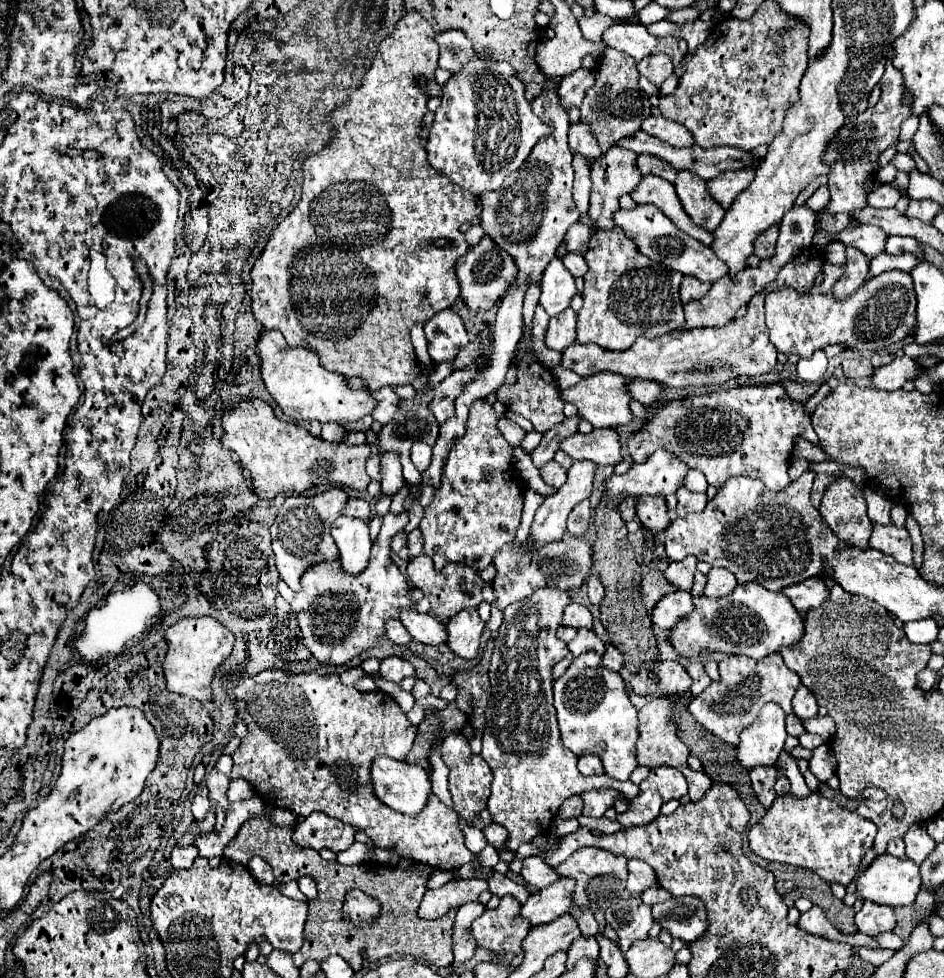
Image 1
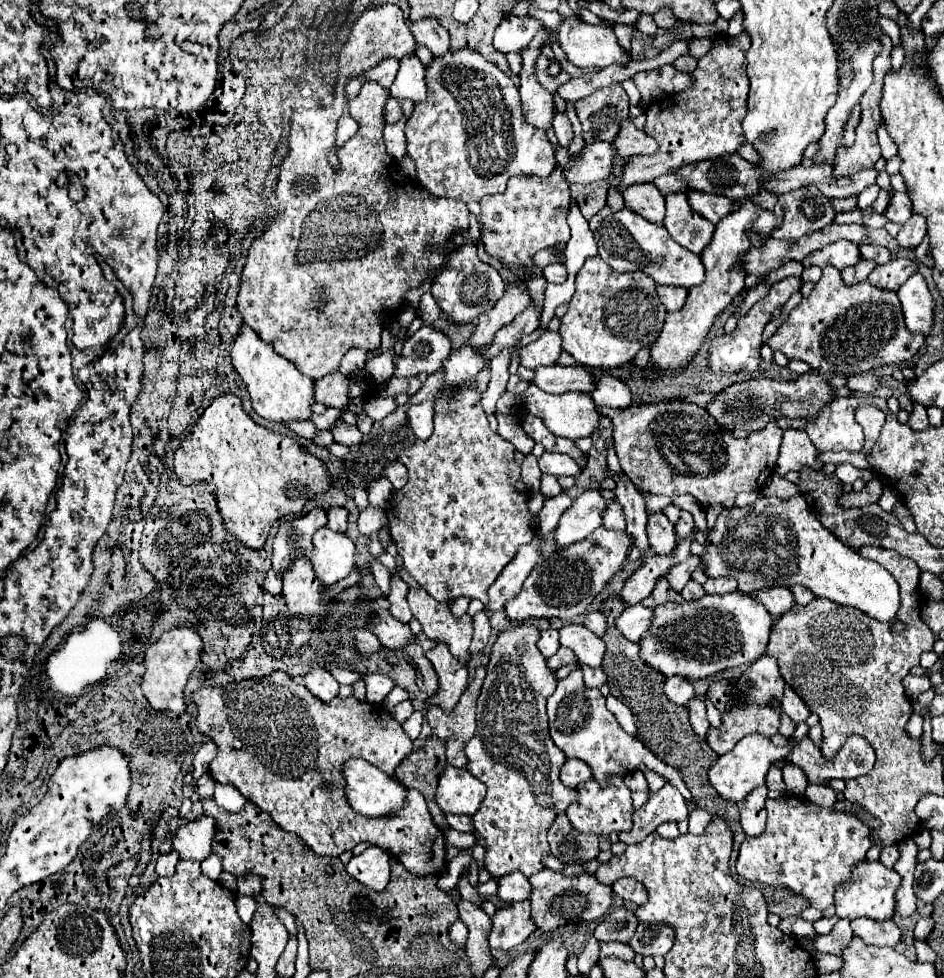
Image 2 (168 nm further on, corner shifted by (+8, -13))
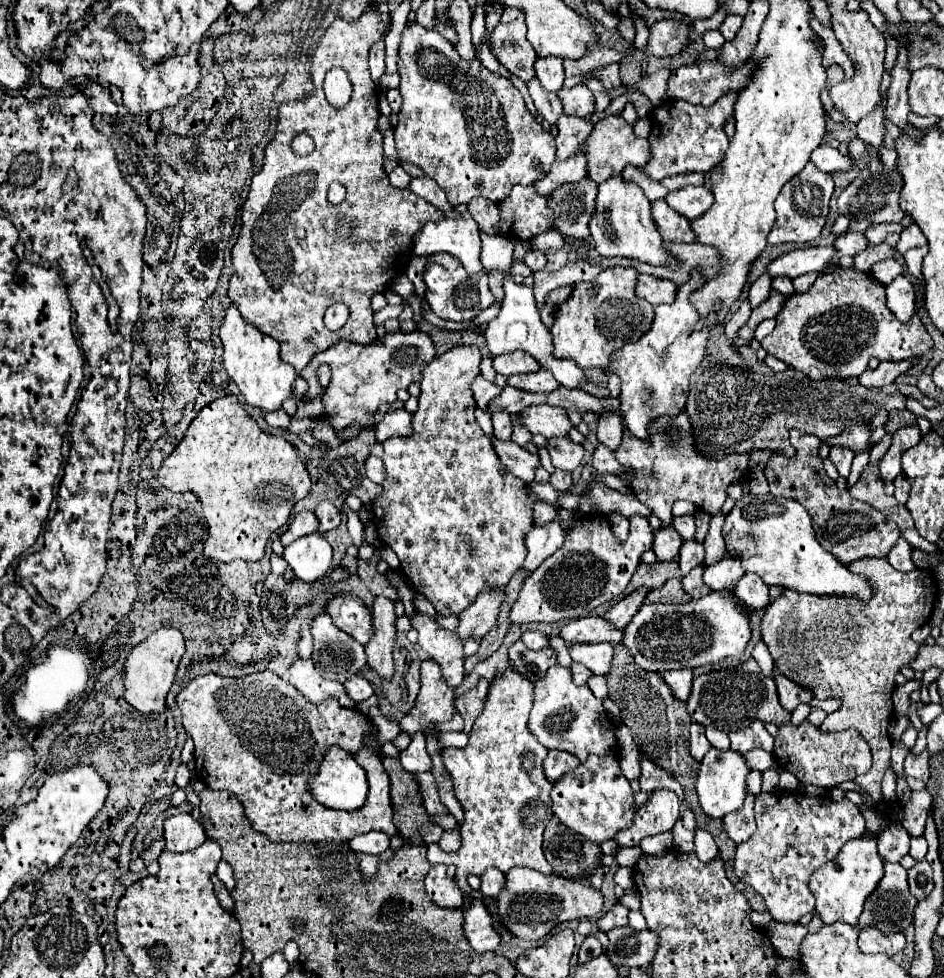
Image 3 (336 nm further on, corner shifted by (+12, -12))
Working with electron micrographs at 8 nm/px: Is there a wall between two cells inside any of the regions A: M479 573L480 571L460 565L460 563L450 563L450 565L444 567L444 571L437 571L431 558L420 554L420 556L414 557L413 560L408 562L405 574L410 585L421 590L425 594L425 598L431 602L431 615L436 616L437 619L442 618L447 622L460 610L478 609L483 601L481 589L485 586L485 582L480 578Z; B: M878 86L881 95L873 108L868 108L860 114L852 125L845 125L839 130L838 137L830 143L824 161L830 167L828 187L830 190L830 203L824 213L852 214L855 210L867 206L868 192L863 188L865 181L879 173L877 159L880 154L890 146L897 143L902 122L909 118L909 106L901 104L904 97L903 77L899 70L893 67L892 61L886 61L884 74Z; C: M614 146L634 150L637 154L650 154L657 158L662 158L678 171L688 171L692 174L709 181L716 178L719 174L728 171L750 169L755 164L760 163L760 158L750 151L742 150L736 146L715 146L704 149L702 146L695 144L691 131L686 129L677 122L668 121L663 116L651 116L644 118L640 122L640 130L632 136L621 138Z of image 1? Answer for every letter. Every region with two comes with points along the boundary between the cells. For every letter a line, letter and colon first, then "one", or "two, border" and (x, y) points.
A: one
B: one
C: two, border (640, 129), (659, 140), (677, 147), (694, 144)

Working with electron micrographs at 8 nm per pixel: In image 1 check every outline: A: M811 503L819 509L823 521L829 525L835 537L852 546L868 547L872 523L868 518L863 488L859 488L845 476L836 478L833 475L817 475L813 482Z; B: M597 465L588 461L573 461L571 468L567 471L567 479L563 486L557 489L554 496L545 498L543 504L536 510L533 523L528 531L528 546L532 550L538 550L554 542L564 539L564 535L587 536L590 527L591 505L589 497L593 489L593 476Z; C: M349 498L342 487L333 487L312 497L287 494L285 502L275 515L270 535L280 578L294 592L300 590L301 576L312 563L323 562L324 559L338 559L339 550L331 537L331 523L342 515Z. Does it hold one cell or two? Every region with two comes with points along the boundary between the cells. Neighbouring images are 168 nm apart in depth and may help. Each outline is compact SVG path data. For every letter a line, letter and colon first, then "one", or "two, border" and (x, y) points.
A: two, border (837, 478), (824, 491), (819, 508)
B: two, border (588, 499), (582, 499), (570, 510), (565, 523), (567, 531)
C: one

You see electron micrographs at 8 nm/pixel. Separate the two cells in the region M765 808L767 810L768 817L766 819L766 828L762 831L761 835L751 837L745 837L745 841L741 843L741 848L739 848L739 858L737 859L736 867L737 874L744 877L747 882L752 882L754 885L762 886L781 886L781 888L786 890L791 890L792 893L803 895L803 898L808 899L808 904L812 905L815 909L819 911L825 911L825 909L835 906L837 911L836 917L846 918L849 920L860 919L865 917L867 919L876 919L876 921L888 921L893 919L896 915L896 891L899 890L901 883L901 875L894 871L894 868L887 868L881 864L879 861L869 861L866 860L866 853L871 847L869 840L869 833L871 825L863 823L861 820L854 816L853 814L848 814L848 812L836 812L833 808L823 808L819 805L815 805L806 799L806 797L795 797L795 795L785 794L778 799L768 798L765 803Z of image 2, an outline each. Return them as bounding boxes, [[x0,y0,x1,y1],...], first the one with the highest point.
[[736,794,871,911],[834,860,901,921]]

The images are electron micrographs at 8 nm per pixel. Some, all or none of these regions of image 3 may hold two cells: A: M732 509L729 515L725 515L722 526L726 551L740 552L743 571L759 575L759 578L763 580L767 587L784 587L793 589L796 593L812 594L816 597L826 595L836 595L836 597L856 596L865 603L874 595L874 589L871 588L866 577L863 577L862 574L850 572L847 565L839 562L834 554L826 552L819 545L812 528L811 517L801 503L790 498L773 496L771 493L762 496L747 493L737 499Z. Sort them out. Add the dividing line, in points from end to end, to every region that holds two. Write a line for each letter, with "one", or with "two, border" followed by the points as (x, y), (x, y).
A: one

